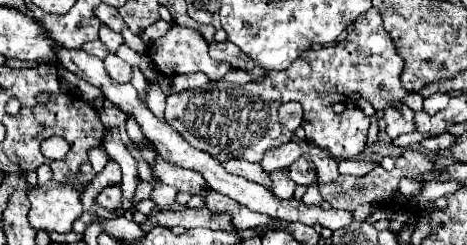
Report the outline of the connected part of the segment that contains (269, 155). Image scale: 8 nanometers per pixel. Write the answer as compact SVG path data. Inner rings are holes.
M295 141L283 143L279 145L279 149L271 149L265 153L261 167L265 171L277 171L277 169L287 169L295 159L299 159L303 155L301 147Z

